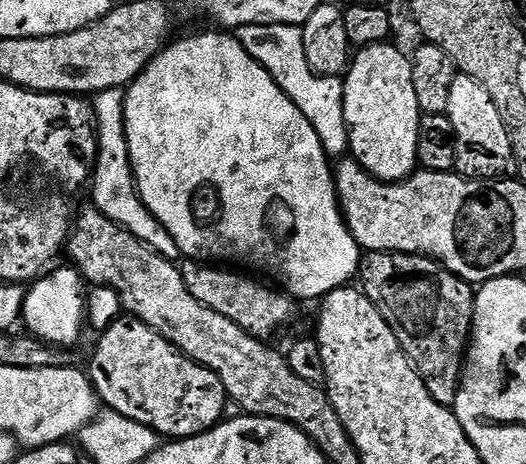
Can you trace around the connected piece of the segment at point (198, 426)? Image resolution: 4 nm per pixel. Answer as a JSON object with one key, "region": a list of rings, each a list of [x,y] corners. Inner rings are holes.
{"region":[[[120,317],[114,319],[109,326],[102,331],[98,336],[99,344],[95,347],[95,352],[91,355],[91,371],[89,370],[89,378],[92,387],[95,389],[95,394],[100,400],[103,399],[110,410],[121,413],[125,417],[129,417],[133,421],[137,421],[141,425],[145,425],[149,429],[153,429],[160,437],[166,437],[168,440],[174,441],[177,439],[187,439],[190,435],[200,435],[202,431],[207,431],[210,427],[215,426],[220,422],[223,411],[223,403],[228,402],[227,390],[221,385],[221,381],[217,377],[217,373],[213,373],[209,369],[200,367],[199,364],[194,363],[192,359],[182,355],[178,349],[175,348],[169,341],[165,341],[165,337],[161,337],[149,325],[145,325],[141,320],[134,317]]]}

